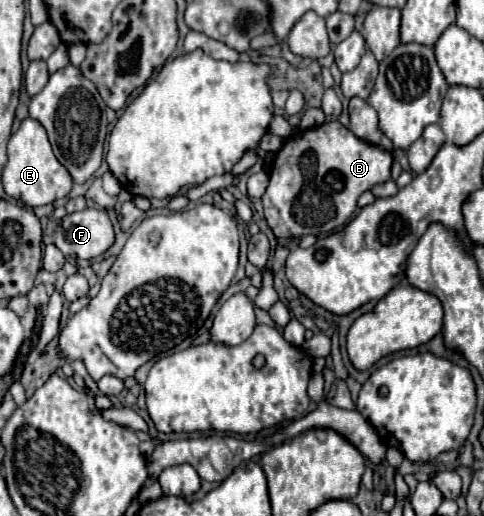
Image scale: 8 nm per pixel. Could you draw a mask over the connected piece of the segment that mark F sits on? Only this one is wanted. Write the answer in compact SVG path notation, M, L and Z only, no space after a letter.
M85 209L71 213L55 231L55 245L65 257L95 259L101 257L115 241L109 215L101 209Z

